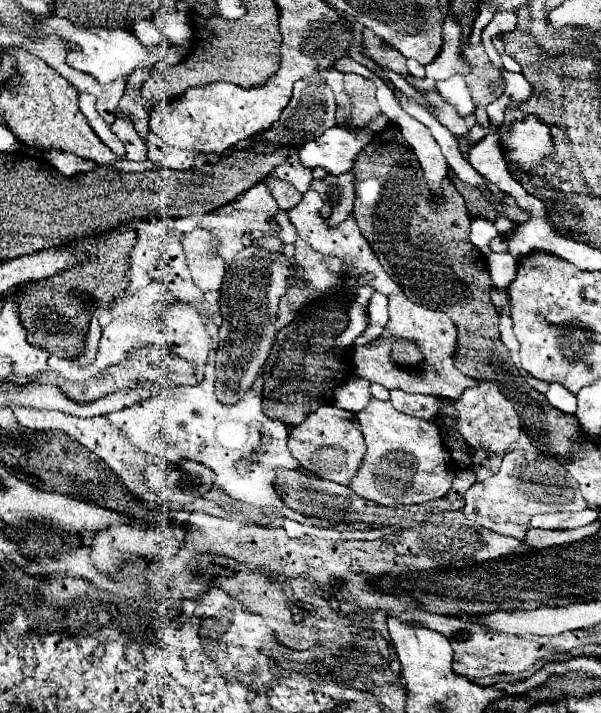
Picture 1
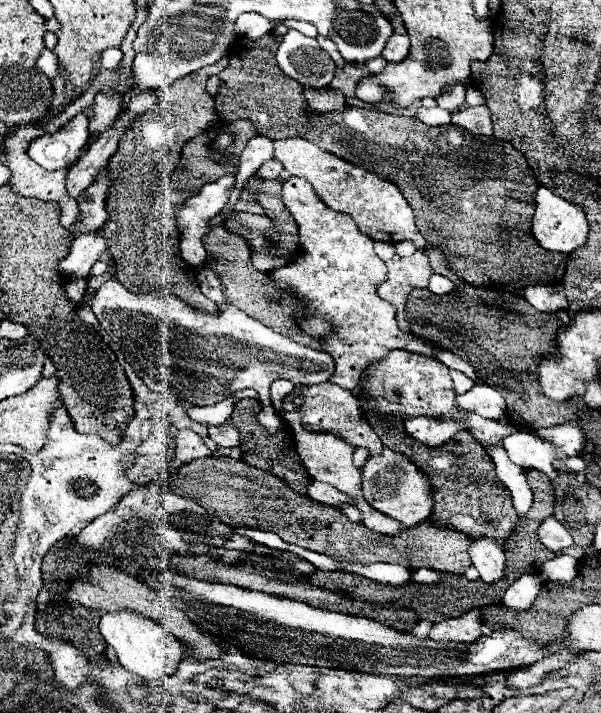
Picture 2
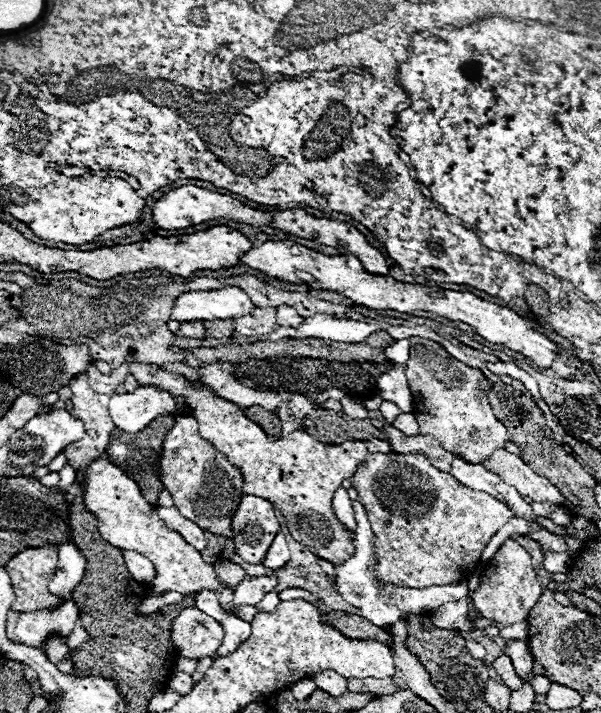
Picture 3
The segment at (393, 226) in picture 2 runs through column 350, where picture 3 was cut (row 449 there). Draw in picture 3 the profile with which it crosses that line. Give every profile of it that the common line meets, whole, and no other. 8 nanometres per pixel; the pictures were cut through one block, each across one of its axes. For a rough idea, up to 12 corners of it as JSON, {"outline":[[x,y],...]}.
{"outline":[[176,416],[160,480],[202,530],[232,538],[242,472]]}

